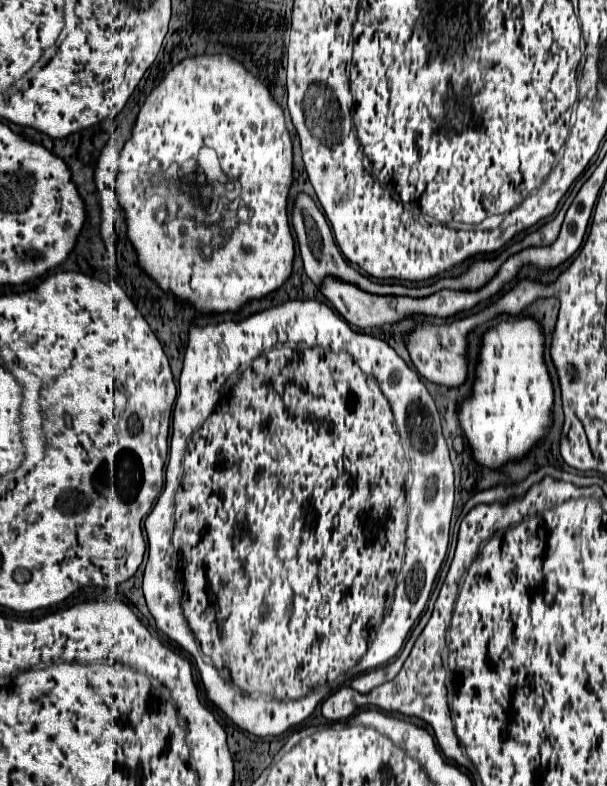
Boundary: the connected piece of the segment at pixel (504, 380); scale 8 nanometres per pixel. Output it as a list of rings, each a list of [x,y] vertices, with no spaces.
[[[534,318],[500,322],[484,334],[474,394],[458,410],[462,434],[470,442],[476,462],[488,468],[500,468],[510,460],[522,458],[546,436],[554,390],[542,352],[544,336]]]

